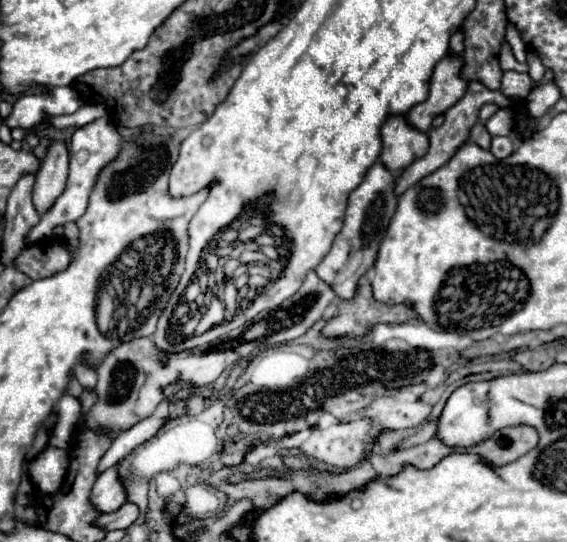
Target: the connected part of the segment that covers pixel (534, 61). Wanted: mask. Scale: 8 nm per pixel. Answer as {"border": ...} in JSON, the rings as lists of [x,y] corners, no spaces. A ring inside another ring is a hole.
{"border":[[[528,52],[528,56],[526,56],[526,64],[528,64],[528,76],[532,78],[532,82],[538,86],[540,84],[540,80],[542,80],[542,76],[544,76],[544,72],[546,72],[546,68],[542,66],[542,60],[540,60],[540,56],[536,54],[536,52]]]}

